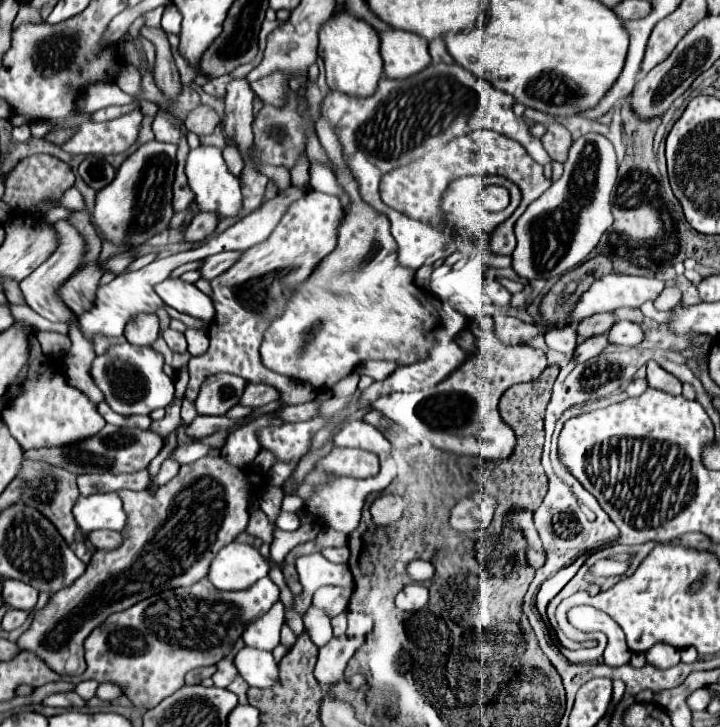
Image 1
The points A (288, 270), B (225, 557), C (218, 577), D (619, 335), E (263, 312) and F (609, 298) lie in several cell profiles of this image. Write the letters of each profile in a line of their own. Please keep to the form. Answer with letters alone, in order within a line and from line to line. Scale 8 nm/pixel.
A E
B C
D
F

